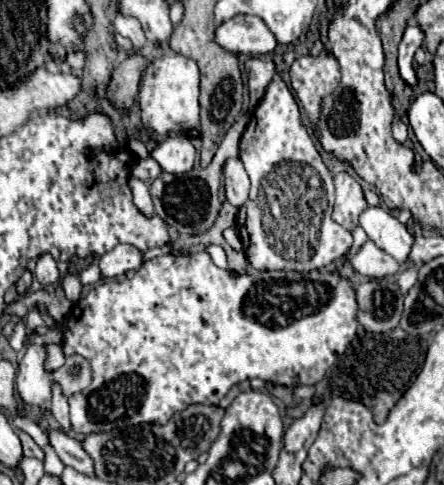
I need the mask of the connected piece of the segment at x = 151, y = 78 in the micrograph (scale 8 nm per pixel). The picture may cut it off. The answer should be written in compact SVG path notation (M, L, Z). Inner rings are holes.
M181 54L159 56L153 62L149 62L139 88L139 106L141 106L141 118L145 126L157 134L167 134L167 132L185 134L187 130L199 128L199 68L197 64L191 58L185 58Z

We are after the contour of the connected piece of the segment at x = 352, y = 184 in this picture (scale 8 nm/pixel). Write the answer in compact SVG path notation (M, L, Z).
M337 174L335 176L335 204L331 218L353 232L359 226L359 214L367 208L367 200L363 196L363 190L359 182L349 174Z

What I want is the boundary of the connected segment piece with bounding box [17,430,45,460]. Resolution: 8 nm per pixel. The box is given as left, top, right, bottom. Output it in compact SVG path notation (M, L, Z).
M17 430L17 436L21 438L21 444L23 444L23 454L25 456L31 456L31 458L37 458L37 460L43 460L45 458L45 452L35 444L35 440L25 434L23 430Z

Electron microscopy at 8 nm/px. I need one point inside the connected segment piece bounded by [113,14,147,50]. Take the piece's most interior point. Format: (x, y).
(129, 27)

